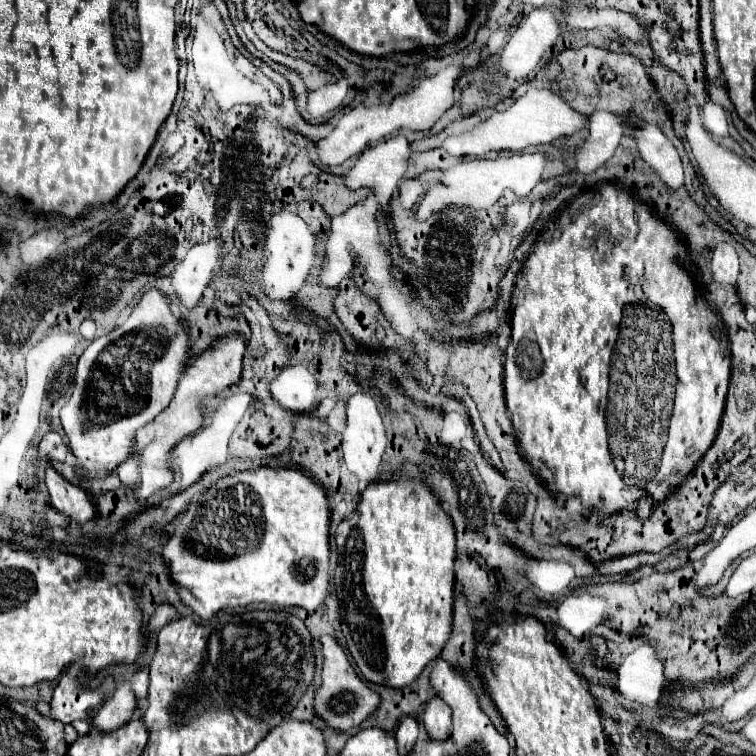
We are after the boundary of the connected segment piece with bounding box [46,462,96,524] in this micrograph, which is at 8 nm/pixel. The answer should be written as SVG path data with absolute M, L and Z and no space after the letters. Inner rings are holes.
M50 462L46 464L46 486L50 492L52 508L56 508L66 518L84 524L96 516L92 498L80 486L74 486L64 476L60 476Z

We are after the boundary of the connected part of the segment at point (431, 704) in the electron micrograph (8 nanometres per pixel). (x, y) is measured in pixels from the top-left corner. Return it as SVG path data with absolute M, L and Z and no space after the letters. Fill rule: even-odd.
M434 696L424 706L422 722L430 738L446 740L452 732L452 708L440 696Z

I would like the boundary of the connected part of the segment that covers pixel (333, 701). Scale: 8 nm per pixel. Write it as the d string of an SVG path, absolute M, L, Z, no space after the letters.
M322 636L322 646L324 646L324 666L322 666L322 688L316 694L314 700L314 708L318 718L324 716L324 720L334 726L336 730L350 730L354 726L358 726L360 722L364 722L366 718L370 718L374 714L374 710L378 710L380 706L380 694L376 694L374 690L370 690L360 676L356 674L356 670L352 670L352 664L346 656L346 652L342 650L342 646L332 638L332 636Z

